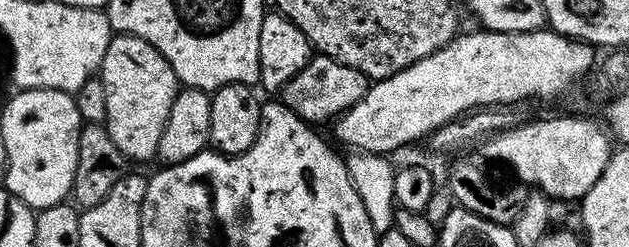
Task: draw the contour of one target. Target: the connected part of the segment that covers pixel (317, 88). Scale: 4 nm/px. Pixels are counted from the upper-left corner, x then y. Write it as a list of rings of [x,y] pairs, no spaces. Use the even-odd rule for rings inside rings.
[[[316,53],[309,64],[305,64],[305,68],[301,68],[301,72],[297,72],[297,76],[293,76],[293,80],[283,86],[281,101],[304,122],[330,123],[346,110],[352,110],[367,95],[368,85],[368,78],[357,72],[357,68],[349,68],[349,64],[341,64],[326,58],[324,54]]]

